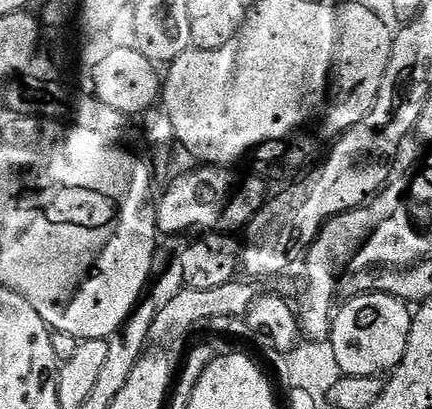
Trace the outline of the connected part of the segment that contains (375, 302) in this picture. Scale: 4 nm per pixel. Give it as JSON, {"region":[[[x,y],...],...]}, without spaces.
{"region":[[[357,294],[347,299],[344,307],[335,311],[330,331],[330,341],[337,357],[338,368],[344,376],[377,376],[387,375],[396,369],[396,365],[404,359],[406,344],[410,340],[410,328],[412,327],[413,311],[409,303],[389,294]]]}

